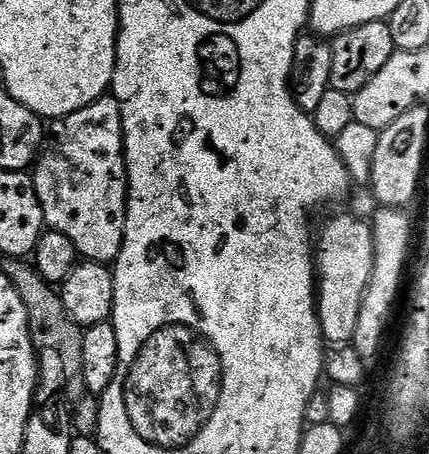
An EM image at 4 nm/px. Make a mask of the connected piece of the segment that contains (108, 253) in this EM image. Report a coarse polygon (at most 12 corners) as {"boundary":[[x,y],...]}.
{"boundary":[[121,106],[49,128],[33,165],[44,225],[114,265],[127,221]]}

